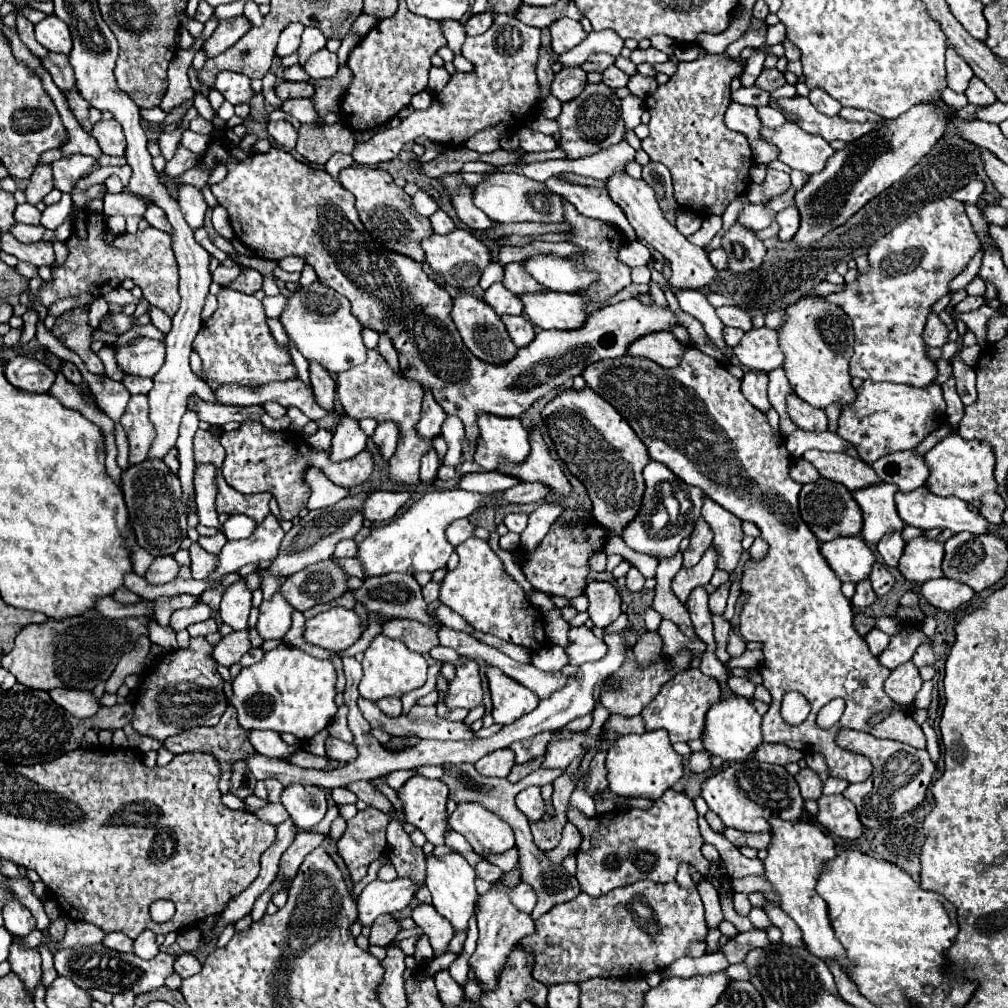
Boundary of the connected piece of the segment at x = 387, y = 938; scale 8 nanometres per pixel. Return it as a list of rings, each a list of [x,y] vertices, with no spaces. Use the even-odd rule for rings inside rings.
[[[382,915],[374,921],[372,925],[372,933],[370,933],[370,945],[378,945],[378,947],[388,947],[394,937],[400,931],[400,921],[394,915]]]

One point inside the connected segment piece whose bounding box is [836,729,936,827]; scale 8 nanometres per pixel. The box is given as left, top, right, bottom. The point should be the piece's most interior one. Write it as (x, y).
(901, 774)

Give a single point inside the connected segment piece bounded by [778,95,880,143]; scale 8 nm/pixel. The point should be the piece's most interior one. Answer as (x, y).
(812, 121)

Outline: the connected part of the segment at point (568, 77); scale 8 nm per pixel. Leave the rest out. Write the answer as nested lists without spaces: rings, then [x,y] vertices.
[[[562,67],[552,83],[550,91],[554,97],[558,97],[562,103],[578,97],[586,85],[586,71],[582,67]]]

